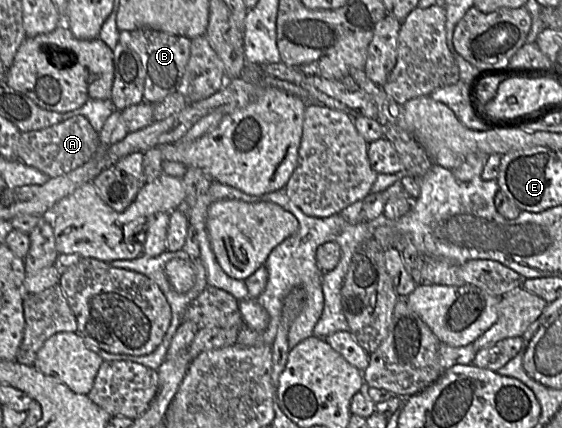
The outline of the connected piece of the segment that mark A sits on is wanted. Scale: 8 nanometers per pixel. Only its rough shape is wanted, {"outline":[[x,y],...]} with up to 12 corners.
{"outline":[[77,115],[21,132],[18,159],[55,178],[95,156],[99,134]]}

